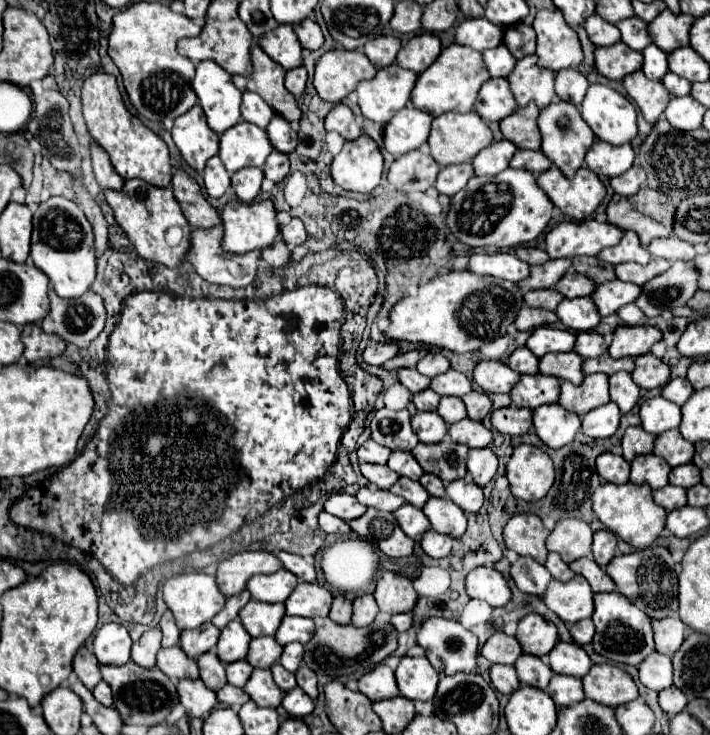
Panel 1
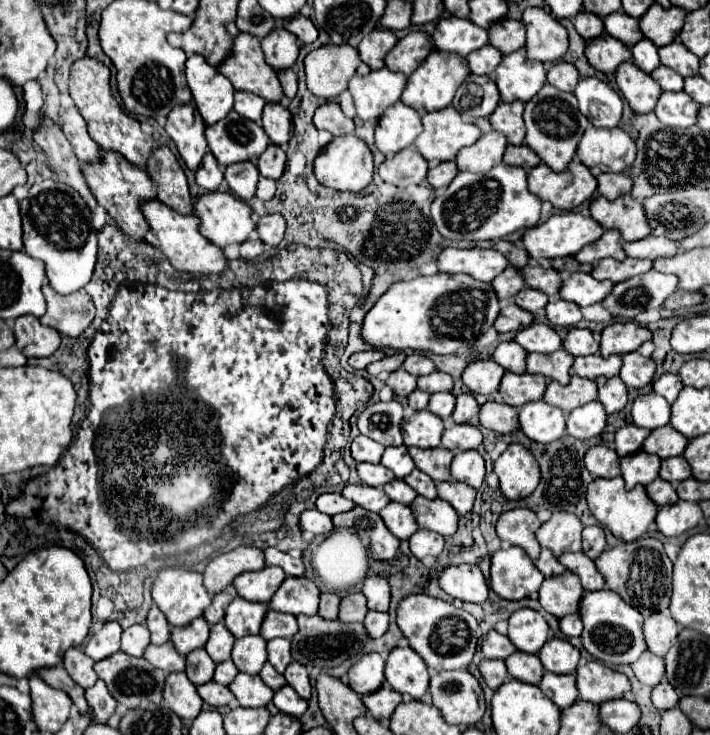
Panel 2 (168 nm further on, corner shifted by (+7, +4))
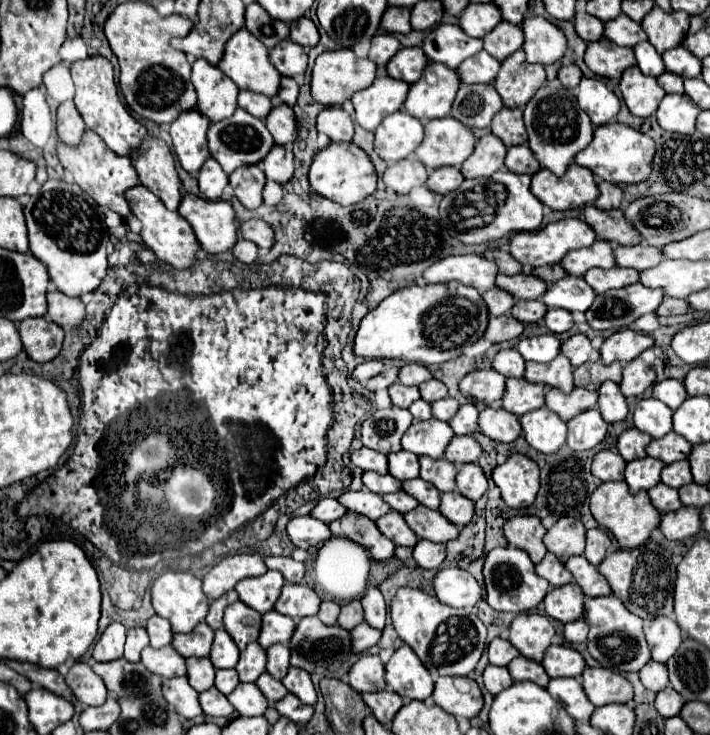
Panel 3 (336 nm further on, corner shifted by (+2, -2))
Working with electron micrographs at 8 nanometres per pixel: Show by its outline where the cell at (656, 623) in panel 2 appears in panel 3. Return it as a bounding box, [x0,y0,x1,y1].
[645,617,683,663]

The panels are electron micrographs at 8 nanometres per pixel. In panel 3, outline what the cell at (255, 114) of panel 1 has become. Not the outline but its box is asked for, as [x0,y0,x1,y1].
[239,91,273,119]

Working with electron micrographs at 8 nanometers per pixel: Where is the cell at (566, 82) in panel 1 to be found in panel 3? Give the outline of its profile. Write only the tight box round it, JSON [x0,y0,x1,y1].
[559,65,583,89]

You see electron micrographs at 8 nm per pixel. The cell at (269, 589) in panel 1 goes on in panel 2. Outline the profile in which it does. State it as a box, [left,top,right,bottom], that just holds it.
[232,567,286,603]

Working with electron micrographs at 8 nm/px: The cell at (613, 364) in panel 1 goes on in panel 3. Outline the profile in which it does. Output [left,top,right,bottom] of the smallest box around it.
[573,361,623,389]

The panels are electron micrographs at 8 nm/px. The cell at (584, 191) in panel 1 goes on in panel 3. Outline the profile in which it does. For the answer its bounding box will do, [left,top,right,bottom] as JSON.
[531,163,599,211]

